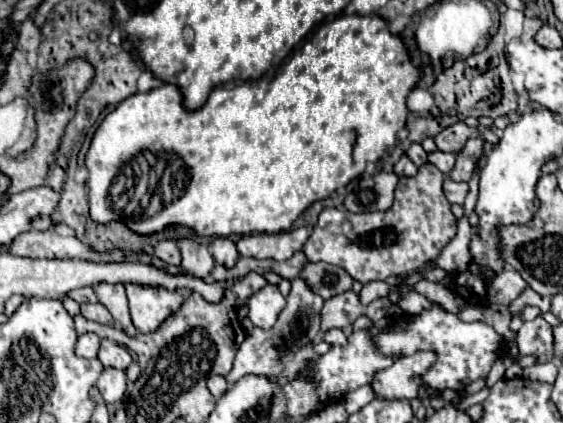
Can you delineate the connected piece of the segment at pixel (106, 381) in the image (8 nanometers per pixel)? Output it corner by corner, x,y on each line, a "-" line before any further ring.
105,368
97,380
97,390
101,392
101,398
105,404
113,404
123,398
125,384
127,384
127,376
123,370

